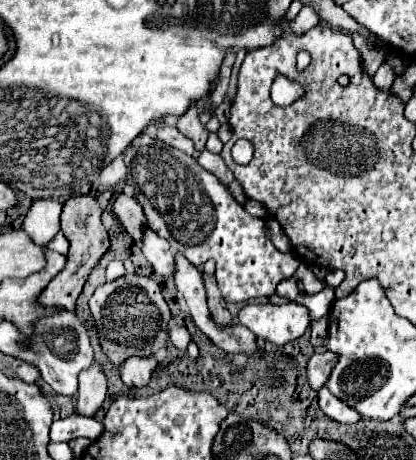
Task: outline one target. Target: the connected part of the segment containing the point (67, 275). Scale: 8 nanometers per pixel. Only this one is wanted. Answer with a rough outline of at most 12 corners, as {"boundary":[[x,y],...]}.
{"boundary":[[93,196],[63,204],[67,264],[37,298],[75,310],[91,270],[109,250]]}

